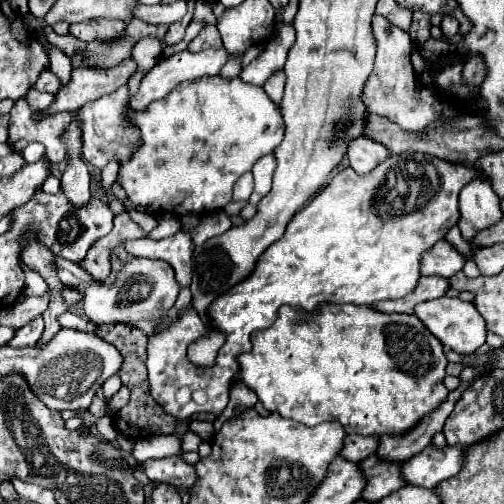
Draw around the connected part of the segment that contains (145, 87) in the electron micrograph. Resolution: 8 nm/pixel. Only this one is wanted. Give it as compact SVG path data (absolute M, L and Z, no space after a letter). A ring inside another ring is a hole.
M204 49L200 53L190 53L190 51L182 51L170 59L160 61L158 65L154 65L142 79L138 93L132 97L132 109L134 111L144 111L152 101L164 99L174 87L178 87L184 81L194 81L200 79L204 75L218 75L220 69L226 65L226 61L230 59L230 53L226 49Z

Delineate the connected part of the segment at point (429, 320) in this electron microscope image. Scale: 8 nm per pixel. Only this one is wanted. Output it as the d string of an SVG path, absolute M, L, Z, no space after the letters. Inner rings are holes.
M440 297L434 301L424 301L414 309L414 315L428 327L428 331L442 341L442 345L452 347L462 355L472 355L486 341L486 323L482 315L478 315L472 303L466 303L458 297ZM462 309L462 313L458 313Z

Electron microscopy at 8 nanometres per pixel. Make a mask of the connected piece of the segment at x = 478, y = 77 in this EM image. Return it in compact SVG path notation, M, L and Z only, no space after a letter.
M474 55L464 63L464 77L466 77L468 83L472 83L476 87L486 79L486 73L488 73L486 63L482 61L480 55Z

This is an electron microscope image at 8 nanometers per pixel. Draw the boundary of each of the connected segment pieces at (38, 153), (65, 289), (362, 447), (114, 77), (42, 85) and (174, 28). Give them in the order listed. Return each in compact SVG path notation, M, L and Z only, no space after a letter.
M30 143L24 151L22 151L22 157L26 163L34 163L34 161L40 161L40 159L46 159L46 149L40 145L40 143Z
M62 285L62 291L60 293L62 293L62 299L64 299L64 303L66 303L68 309L72 309L74 305L78 305L82 301L82 297L84 297L82 293L78 295L78 291L72 289L72 287L68 287L68 285Z
M348 435L344 439L344 449L342 449L342 457L350 459L350 461L362 461L370 455L376 453L378 449L378 435L370 435L370 437L362 437L362 435Z
M124 59L114 67L86 67L72 71L72 79L66 87L62 87L56 93L54 107L46 109L46 113L56 111L78 111L86 103L100 99L102 95L108 95L116 91L118 87L126 85L128 79L138 71L138 65L134 59Z
M44 71L38 81L34 83L36 91L46 91L46 93L56 93L60 89L60 81L52 71Z
M188 17L182 19L182 21L178 21L178 23L172 23L170 29L168 29L168 33L166 33L166 37L164 37L164 43L166 43L166 45L174 45L174 43L182 41L182 37L184 37L184 29L186 29L188 23L190 23Z

